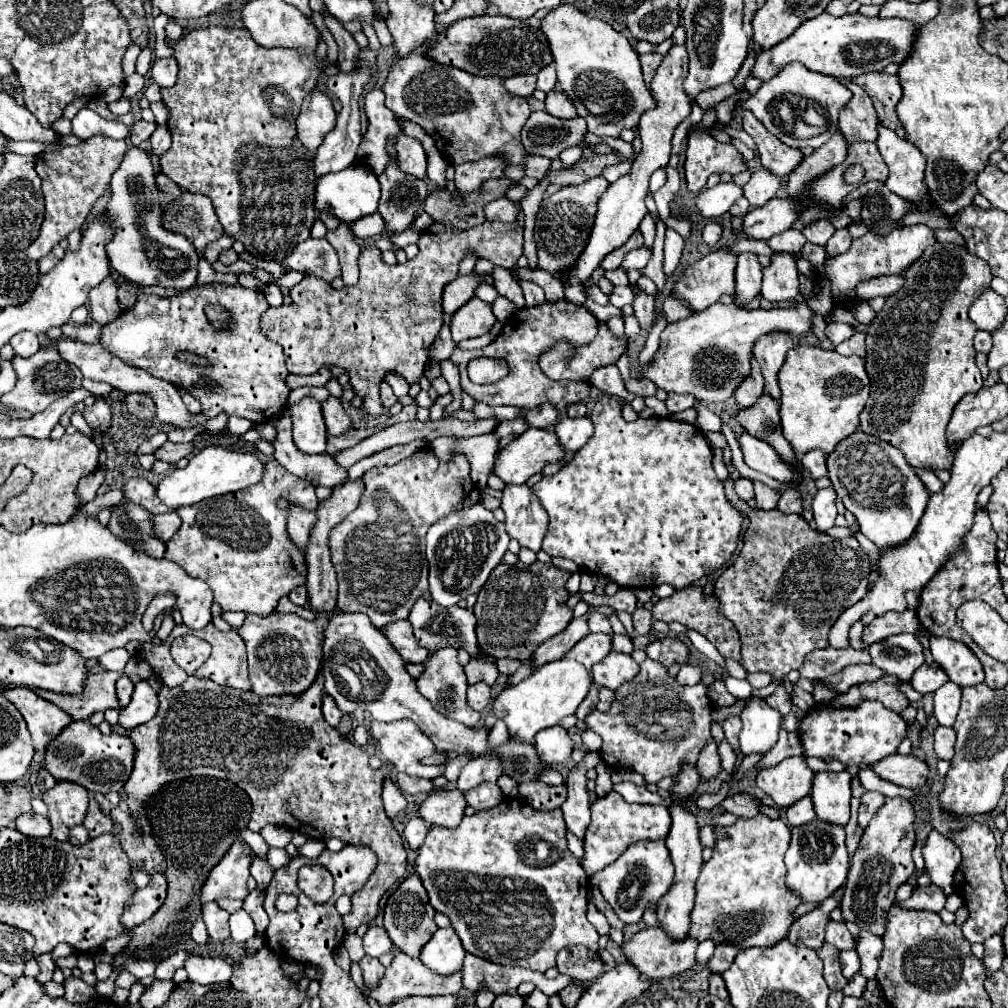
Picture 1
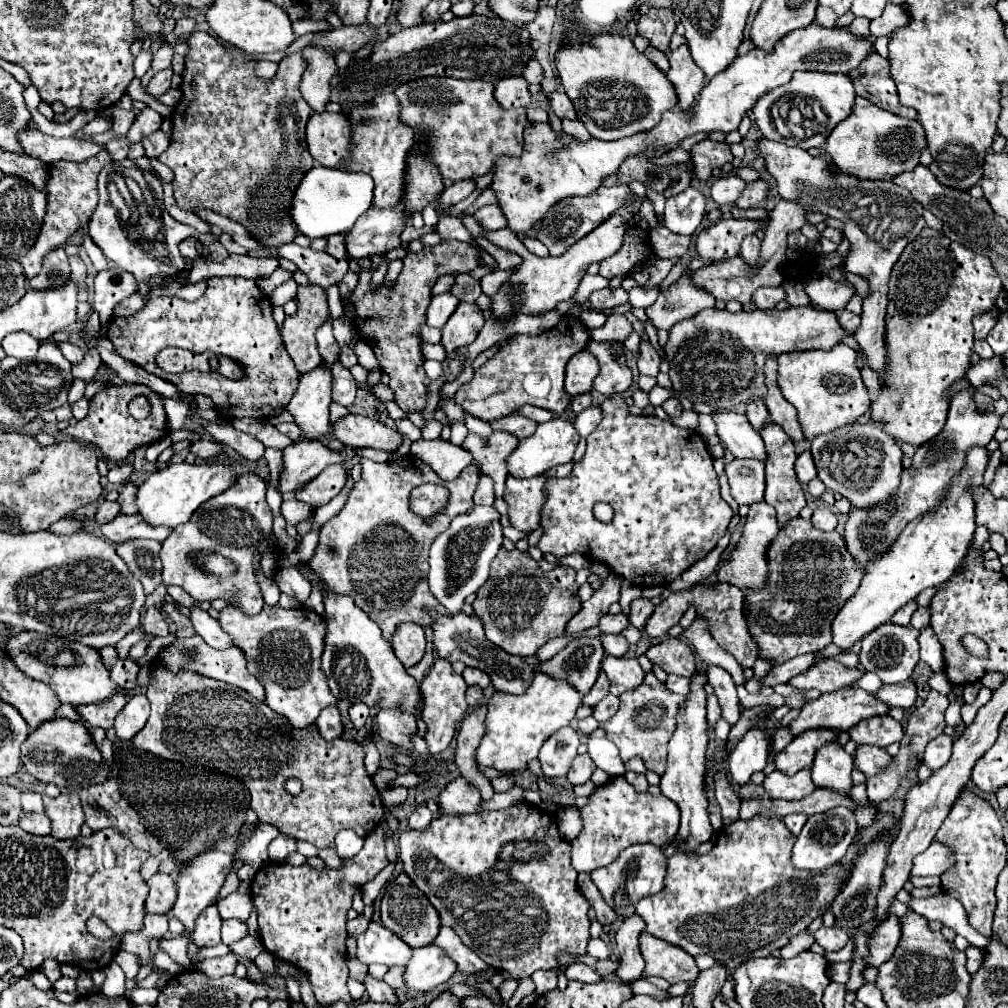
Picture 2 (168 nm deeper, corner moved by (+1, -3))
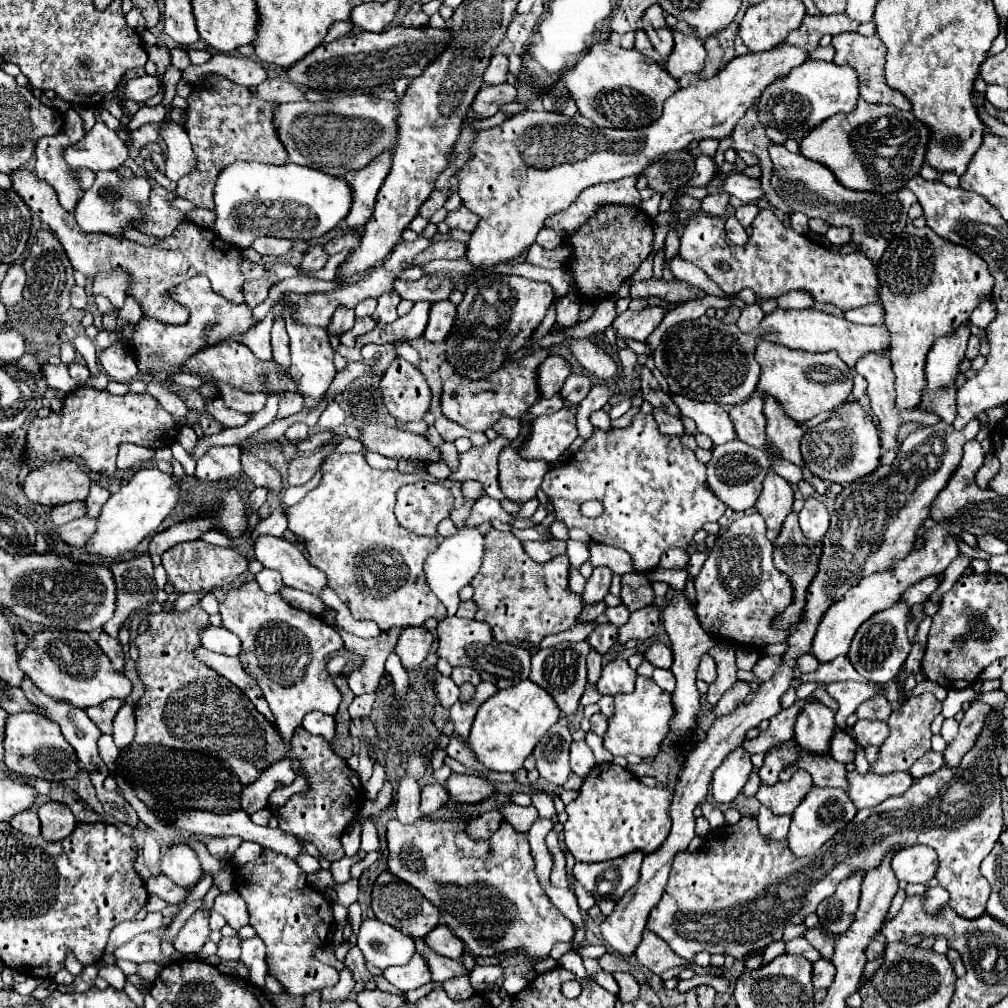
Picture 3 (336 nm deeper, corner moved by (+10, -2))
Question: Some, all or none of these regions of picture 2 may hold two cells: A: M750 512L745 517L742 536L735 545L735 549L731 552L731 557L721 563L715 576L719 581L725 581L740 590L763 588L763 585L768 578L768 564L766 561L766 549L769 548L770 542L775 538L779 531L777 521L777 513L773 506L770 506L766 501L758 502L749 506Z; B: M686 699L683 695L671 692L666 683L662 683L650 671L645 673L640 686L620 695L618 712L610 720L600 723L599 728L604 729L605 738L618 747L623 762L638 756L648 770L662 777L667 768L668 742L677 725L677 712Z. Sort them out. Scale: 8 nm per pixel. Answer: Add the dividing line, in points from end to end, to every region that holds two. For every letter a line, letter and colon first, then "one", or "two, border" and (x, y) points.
A: one
B: one

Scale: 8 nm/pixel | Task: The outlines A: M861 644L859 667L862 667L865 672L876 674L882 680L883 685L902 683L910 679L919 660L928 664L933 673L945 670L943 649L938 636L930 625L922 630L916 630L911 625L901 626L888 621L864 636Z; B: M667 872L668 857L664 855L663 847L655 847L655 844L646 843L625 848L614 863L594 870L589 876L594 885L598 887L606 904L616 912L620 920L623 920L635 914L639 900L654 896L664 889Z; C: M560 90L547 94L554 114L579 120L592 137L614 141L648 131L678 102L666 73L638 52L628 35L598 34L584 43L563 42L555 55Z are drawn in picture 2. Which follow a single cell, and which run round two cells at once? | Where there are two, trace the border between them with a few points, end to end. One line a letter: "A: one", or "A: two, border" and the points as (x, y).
A: two, border (920, 630), (917, 637), (919, 659)
B: one
C: two, border (561, 88), (571, 102), (577, 119)

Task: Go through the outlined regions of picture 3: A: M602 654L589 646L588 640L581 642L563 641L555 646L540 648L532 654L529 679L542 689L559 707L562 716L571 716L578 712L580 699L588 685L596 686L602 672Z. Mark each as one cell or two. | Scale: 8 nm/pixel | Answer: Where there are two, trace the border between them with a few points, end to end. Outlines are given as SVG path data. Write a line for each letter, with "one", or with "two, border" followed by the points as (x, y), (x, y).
A: two, border (592, 648), (585, 657), (587, 682), (589, 684)

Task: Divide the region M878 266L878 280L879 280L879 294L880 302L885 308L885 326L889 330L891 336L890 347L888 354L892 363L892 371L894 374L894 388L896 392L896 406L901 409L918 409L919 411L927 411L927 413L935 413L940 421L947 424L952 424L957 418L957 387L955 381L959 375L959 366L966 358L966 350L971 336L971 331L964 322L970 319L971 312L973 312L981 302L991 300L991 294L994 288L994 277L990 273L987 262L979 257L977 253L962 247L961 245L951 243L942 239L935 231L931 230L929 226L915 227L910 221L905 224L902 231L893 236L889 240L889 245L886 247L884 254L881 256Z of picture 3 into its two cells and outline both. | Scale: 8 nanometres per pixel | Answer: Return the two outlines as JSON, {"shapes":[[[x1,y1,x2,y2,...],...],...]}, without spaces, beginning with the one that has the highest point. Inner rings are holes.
{"shapes":[[[910,221,905,224,902,231,893,236,893,239,889,240,889,245,886,247,884,254,881,256,880,263,878,266,878,280,879,280,879,294,880,302,885,308,885,326,889,330,891,336,890,347,888,349,888,354,890,361,892,363,892,371,894,374,894,388,896,392,896,406,901,409,912,410,919,404,921,400,922,390,926,387,925,380,925,360,927,360,927,354,933,346,933,342,936,342,937,338,947,336,957,330,961,324,970,319,971,312,973,312,981,302,991,300,991,294,994,288,994,277,990,273,987,262,979,257,977,253,962,247,961,245,951,243,951,241,946,241,942,239,935,231,931,230,929,226,925,227,915,227]],[[961,324,952,334,937,338,925,360,926,387,922,390,921,400,914,409,935,413,940,421,952,424,957,418,957,387,955,381,959,375,959,366,966,358,966,350,971,336,969,327]]]}

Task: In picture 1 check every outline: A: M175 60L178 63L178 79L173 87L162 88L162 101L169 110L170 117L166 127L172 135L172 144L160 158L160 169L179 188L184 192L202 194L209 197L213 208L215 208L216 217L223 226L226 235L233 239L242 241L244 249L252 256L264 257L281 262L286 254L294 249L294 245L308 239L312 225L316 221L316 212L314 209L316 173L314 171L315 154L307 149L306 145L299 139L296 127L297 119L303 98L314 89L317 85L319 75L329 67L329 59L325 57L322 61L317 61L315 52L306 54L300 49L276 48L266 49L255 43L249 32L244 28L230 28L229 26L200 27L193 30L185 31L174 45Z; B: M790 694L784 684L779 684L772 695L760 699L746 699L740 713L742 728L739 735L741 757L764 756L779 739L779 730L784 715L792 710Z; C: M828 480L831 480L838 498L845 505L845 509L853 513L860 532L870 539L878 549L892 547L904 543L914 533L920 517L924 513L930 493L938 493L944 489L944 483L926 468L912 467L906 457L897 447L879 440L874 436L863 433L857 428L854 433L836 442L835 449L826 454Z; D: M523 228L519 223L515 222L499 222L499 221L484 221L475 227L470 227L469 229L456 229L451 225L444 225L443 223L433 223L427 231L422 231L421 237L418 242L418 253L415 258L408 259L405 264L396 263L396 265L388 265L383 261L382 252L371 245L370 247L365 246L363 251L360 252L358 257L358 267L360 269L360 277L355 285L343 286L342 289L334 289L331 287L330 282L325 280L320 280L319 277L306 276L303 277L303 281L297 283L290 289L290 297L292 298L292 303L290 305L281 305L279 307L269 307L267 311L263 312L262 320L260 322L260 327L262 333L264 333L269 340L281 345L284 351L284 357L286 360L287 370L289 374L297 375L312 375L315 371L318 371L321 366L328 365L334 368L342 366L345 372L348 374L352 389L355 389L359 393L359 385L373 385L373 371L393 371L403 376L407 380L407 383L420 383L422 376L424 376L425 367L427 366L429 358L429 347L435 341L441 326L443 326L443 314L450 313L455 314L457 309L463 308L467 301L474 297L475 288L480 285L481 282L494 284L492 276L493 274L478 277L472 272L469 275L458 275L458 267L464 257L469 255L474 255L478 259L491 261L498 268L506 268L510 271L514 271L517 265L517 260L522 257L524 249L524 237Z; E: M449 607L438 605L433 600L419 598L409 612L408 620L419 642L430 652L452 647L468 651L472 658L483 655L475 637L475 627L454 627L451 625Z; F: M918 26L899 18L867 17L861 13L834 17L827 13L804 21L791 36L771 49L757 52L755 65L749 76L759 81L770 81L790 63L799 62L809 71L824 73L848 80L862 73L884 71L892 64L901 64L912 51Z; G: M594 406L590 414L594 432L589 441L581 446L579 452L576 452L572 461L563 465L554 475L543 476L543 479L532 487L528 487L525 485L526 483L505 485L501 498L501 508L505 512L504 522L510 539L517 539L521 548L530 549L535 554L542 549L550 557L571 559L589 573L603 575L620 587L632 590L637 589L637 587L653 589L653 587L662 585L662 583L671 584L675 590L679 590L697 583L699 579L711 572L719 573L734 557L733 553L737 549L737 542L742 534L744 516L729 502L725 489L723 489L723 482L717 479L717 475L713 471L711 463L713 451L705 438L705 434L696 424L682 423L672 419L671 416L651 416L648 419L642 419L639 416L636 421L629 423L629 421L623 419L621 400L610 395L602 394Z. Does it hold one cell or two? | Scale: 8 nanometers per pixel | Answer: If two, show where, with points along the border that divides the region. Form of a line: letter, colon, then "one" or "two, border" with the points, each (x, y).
A: one
B: two, border (763, 700), (773, 708), (782, 716)
C: two, border (912, 467), (922, 484), (930, 492)
D: two, border (458, 276), (442, 289), (441, 309), (443, 313)
E: one
F: one
G: two, border (532, 487), (532, 492), (547, 515), (546, 531), (541, 541), (541, 548)

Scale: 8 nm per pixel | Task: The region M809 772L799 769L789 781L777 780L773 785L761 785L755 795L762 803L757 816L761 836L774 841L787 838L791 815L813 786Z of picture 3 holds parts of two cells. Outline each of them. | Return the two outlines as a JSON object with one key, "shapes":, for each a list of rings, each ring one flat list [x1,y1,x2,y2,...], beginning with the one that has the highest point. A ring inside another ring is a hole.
{"shapes":[[[799,769,789,781,777,780,770,786,762,784,755,797,775,815,792,815,813,785,809,772]],[[761,806,757,816,761,836,774,841,784,841,787,838,791,815,775,815,771,810]]]}

